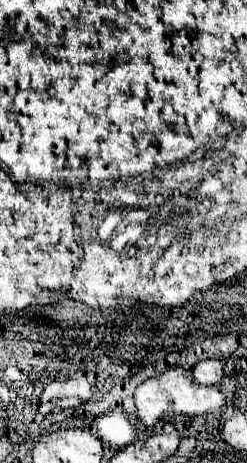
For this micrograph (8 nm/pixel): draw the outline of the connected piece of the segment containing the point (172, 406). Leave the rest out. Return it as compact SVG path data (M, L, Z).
M168 369L162 375L156 375L152 379L146 379L140 383L134 391L134 401L136 401L136 411L138 419L142 425L152 427L158 419L164 415L176 413L176 415L202 415L202 413L212 413L220 411L226 405L226 397L216 389L216 387L202 387L194 381L190 369Z

